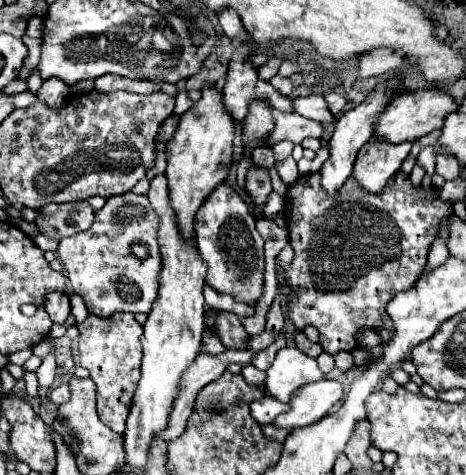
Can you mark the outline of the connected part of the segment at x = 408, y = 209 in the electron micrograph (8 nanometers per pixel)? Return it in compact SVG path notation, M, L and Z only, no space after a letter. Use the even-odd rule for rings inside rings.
M320 172L302 174L286 194L286 222L290 244L294 248L294 260L286 268L286 280L292 288L292 296L288 302L288 316L296 328L314 326L320 332L320 345L331 355L338 352L352 352L358 347L356 332L362 328L388 328L392 330L392 322L386 314L386 304L394 294L406 292L420 278L428 248L434 242L438 224L450 212L448 204L438 198L428 198L424 190L416 190L422 194L412 198L412 184L408 176L400 172L388 182L382 194L370 194L356 184L354 178L348 178L346 184L338 190L336 198L326 198L320 186Z

